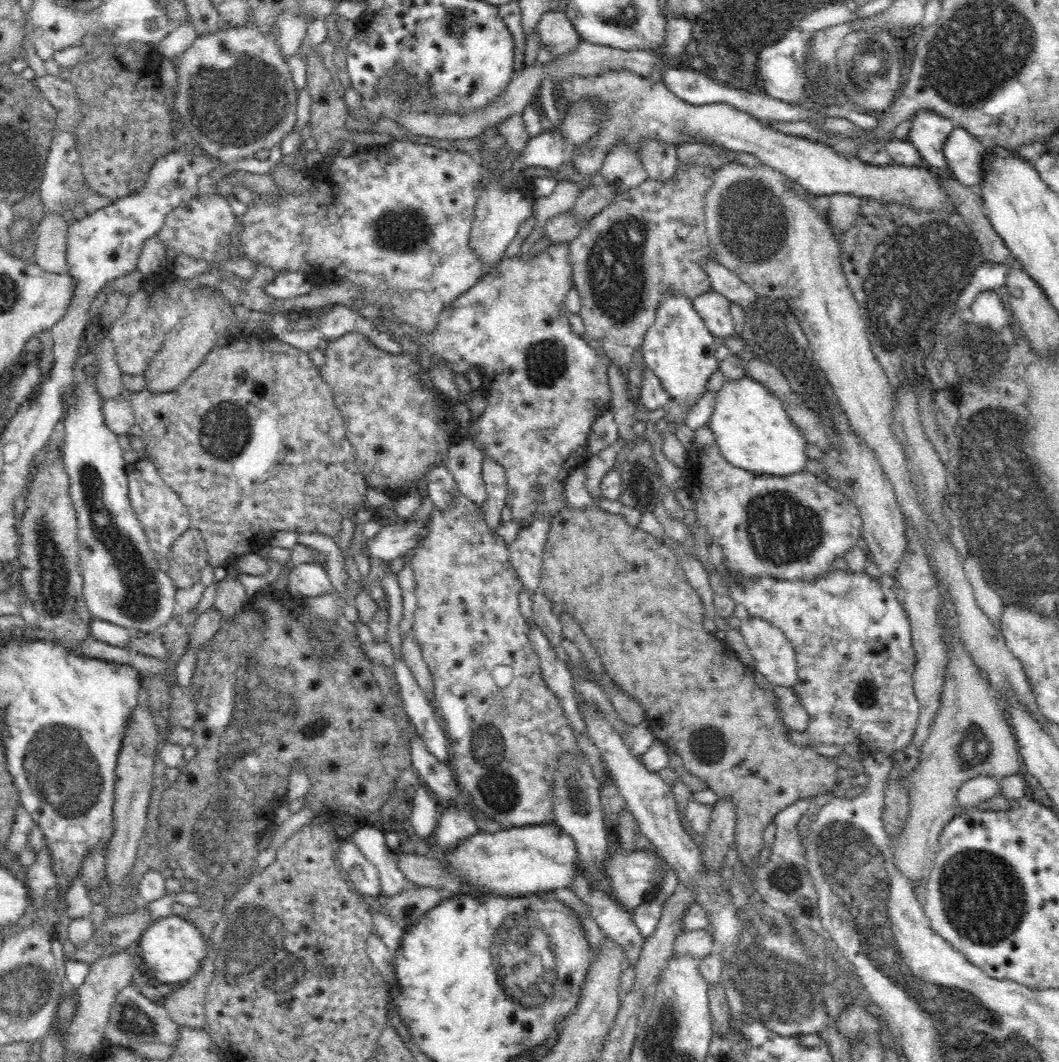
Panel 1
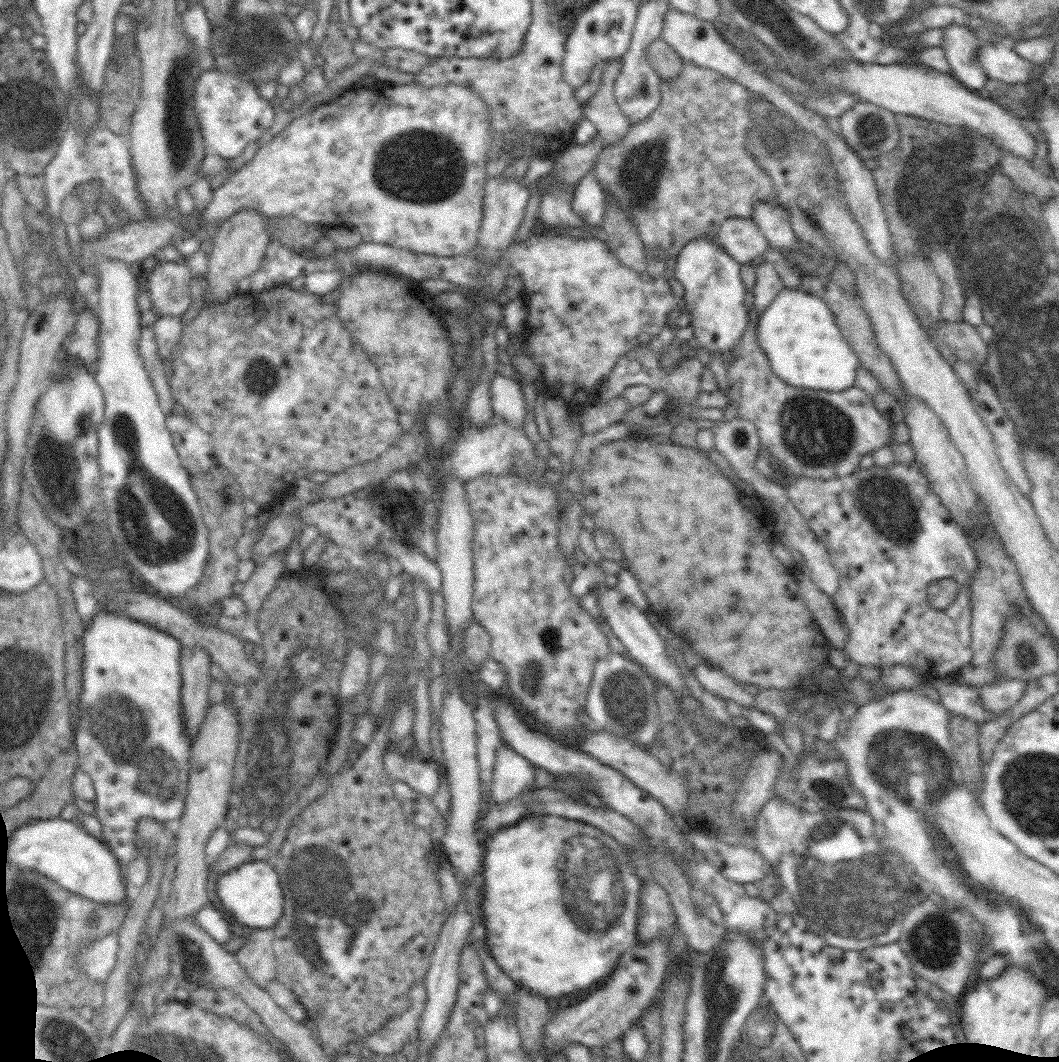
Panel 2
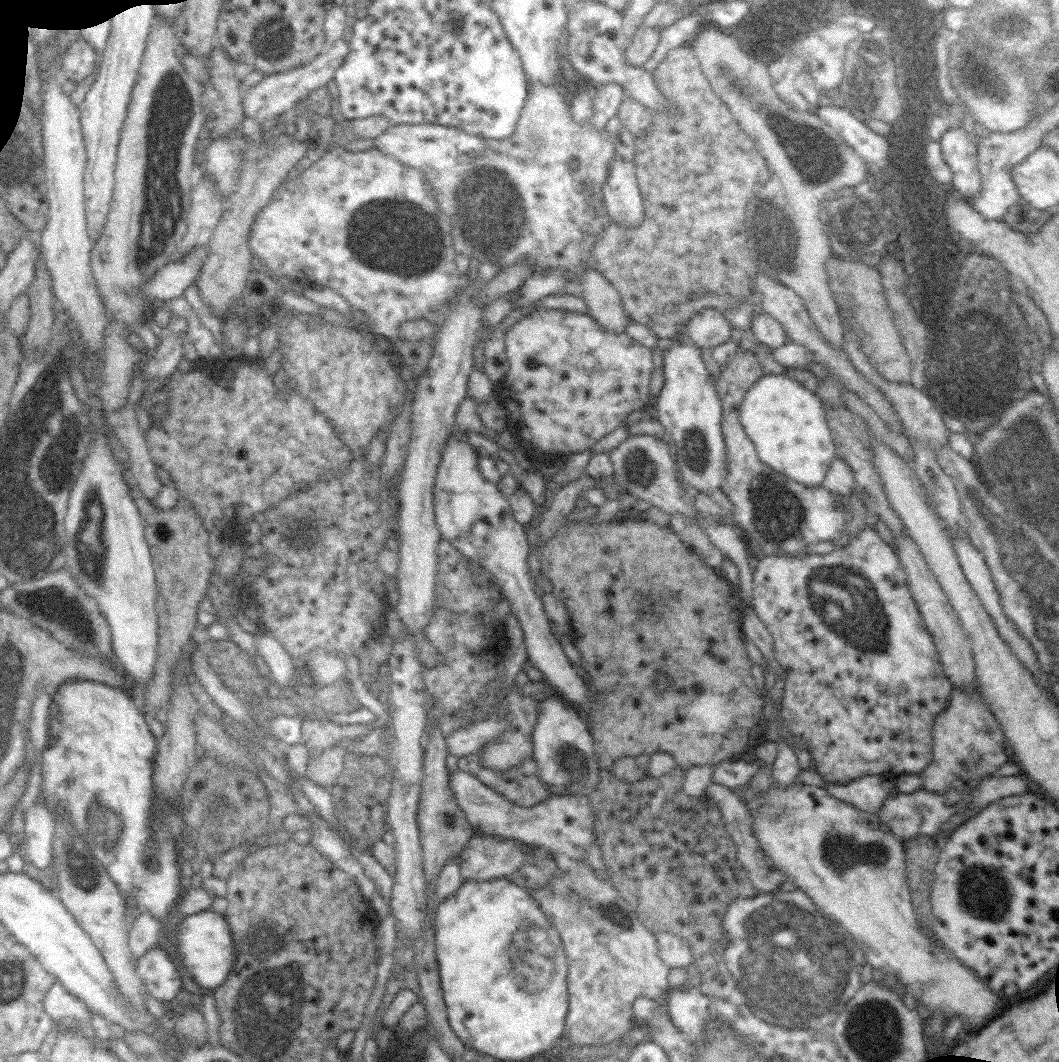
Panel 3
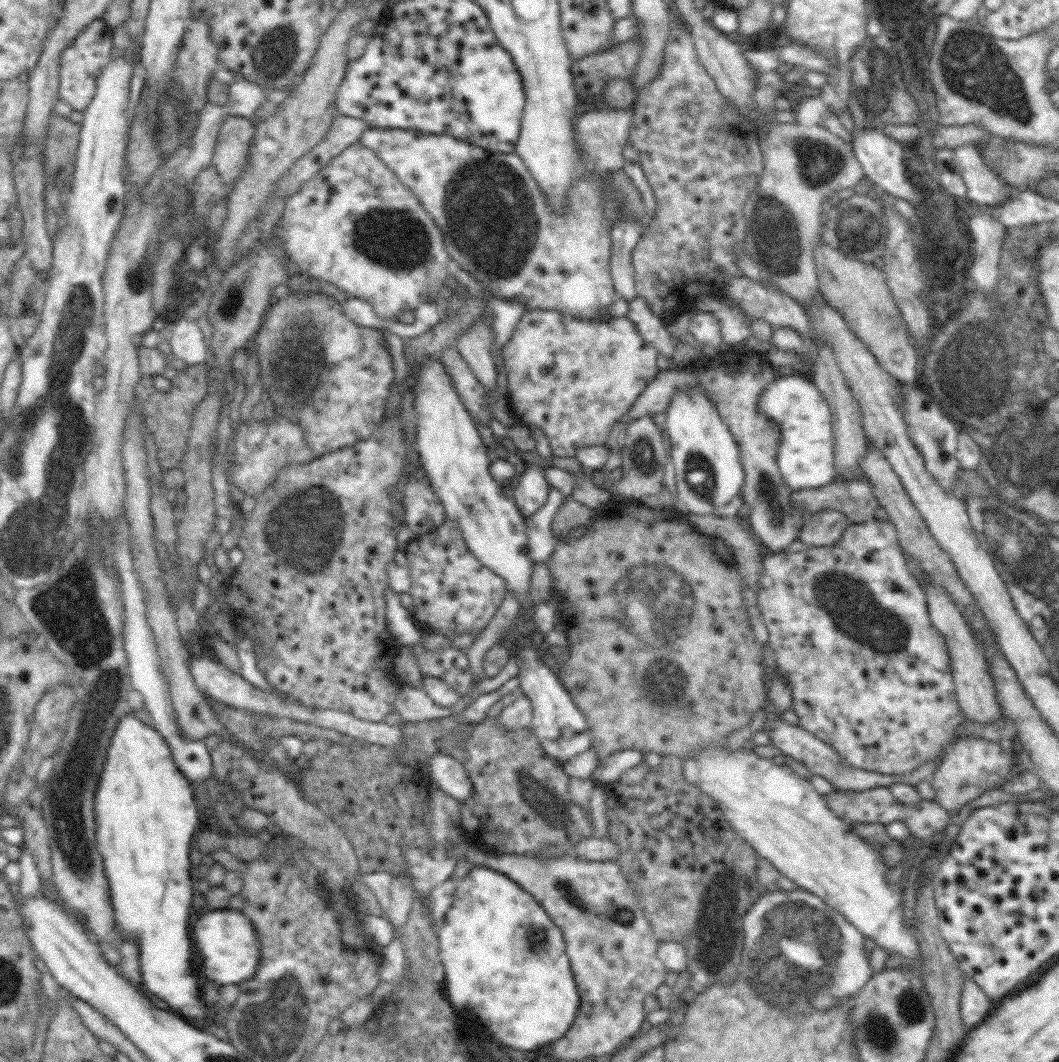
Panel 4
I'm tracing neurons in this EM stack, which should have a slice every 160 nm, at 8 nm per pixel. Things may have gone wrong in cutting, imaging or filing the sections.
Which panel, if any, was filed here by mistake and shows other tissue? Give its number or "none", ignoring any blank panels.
none

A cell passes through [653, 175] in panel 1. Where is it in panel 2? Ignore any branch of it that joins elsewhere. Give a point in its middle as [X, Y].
[668, 63]

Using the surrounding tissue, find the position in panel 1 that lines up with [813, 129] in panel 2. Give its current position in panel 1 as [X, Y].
[794, 217]

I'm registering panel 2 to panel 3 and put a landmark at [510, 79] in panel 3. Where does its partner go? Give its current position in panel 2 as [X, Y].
[521, 7]

